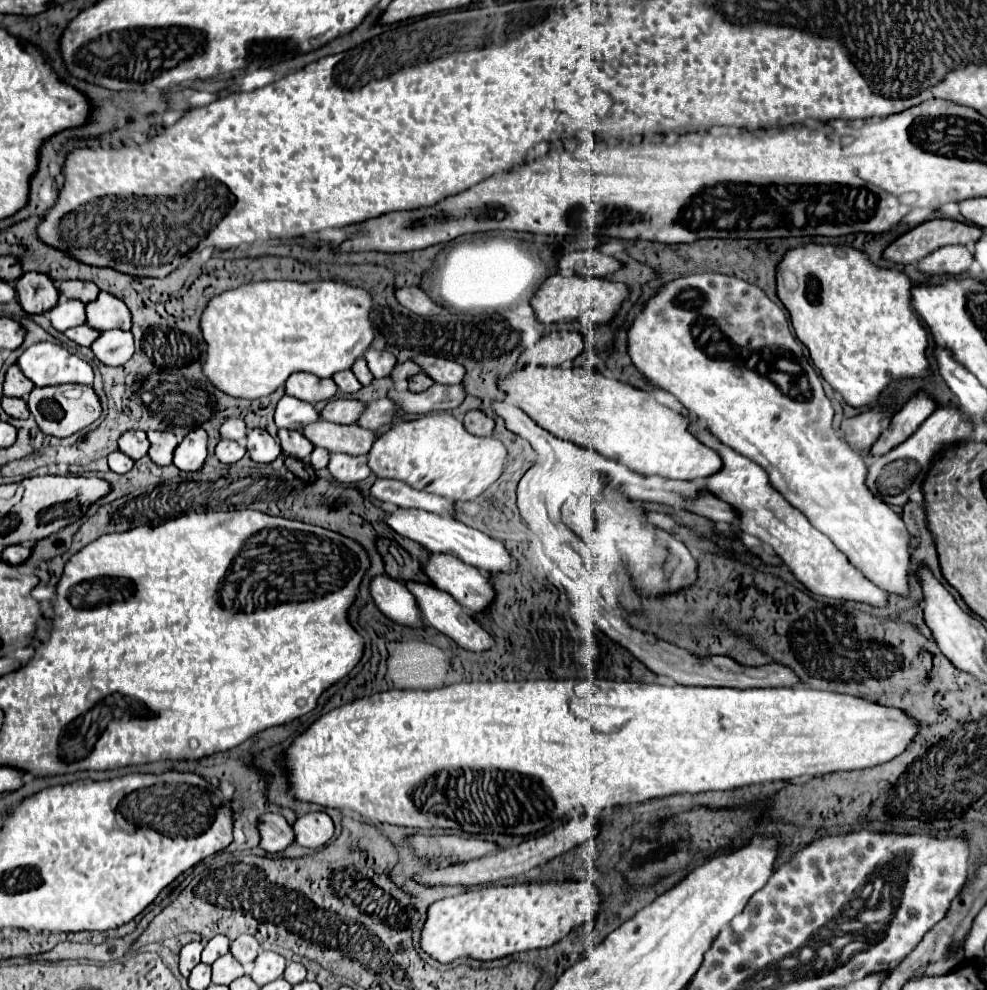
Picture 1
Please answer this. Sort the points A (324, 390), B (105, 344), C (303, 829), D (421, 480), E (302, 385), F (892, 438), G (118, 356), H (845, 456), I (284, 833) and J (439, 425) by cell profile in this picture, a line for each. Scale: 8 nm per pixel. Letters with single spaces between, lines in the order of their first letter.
A E
B G
C
D J
F
H
I

